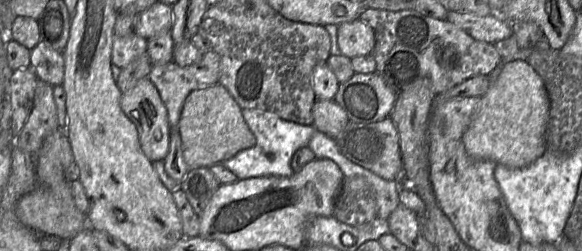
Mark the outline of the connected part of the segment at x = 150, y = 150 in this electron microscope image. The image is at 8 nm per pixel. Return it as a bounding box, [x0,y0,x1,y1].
[121,77,170,161]

